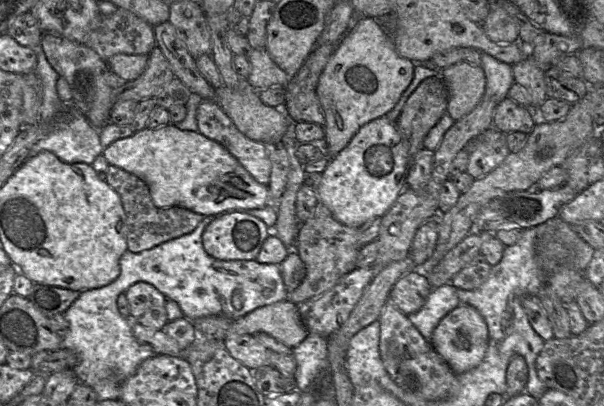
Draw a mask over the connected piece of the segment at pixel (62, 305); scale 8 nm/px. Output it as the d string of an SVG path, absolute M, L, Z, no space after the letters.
M34 283L27 299L36 310L49 318L55 314L64 314L79 295L78 291Z

